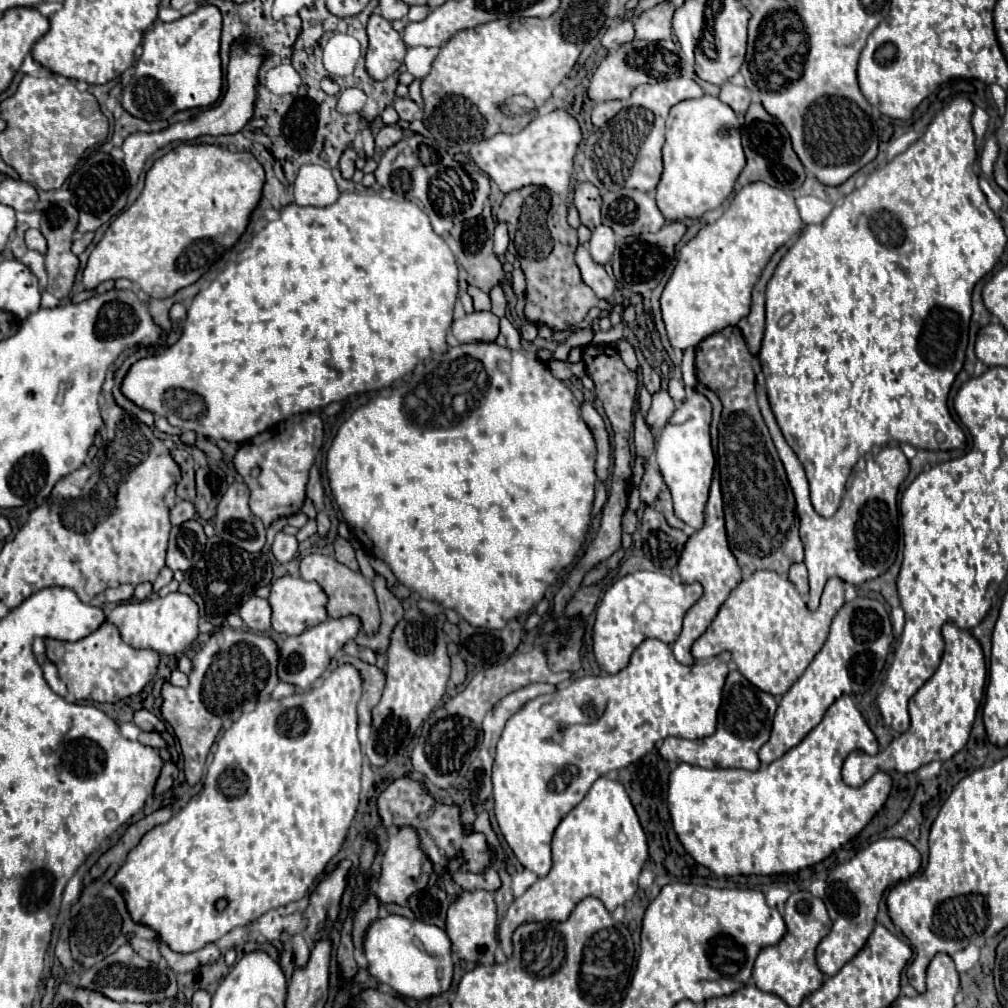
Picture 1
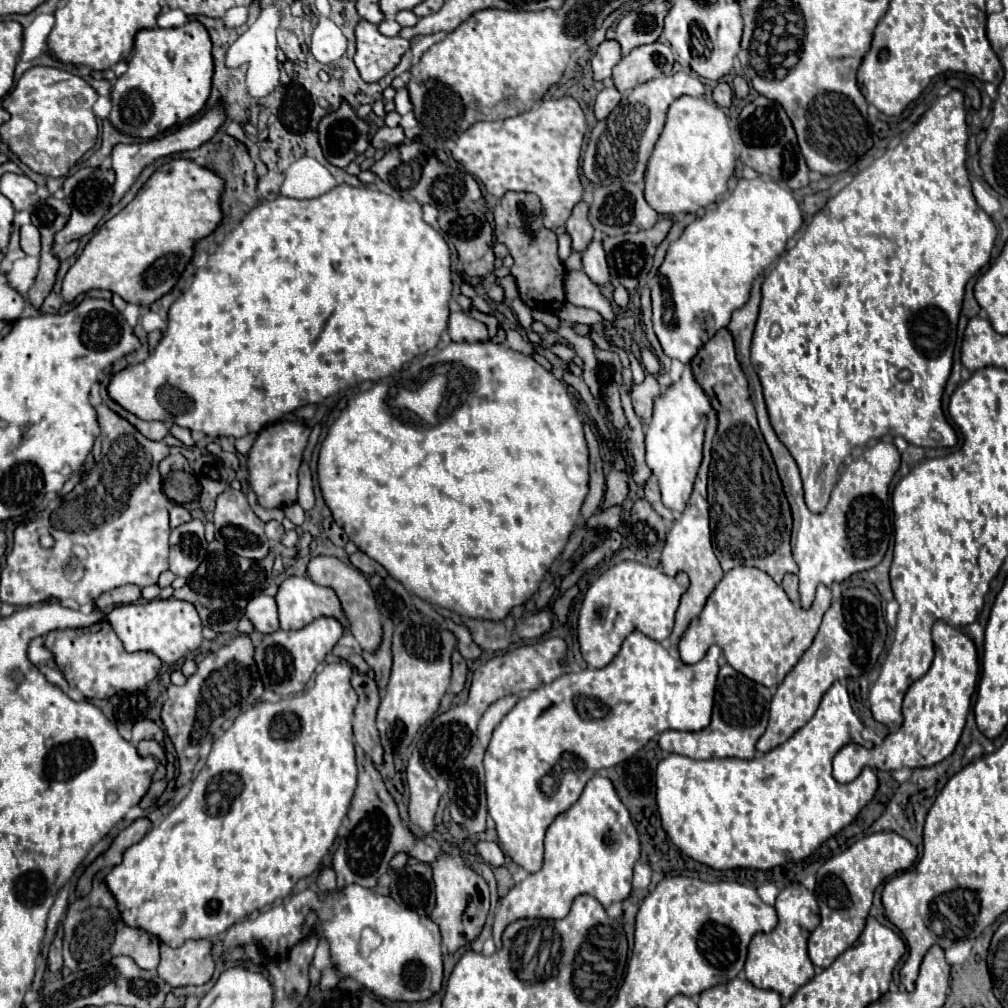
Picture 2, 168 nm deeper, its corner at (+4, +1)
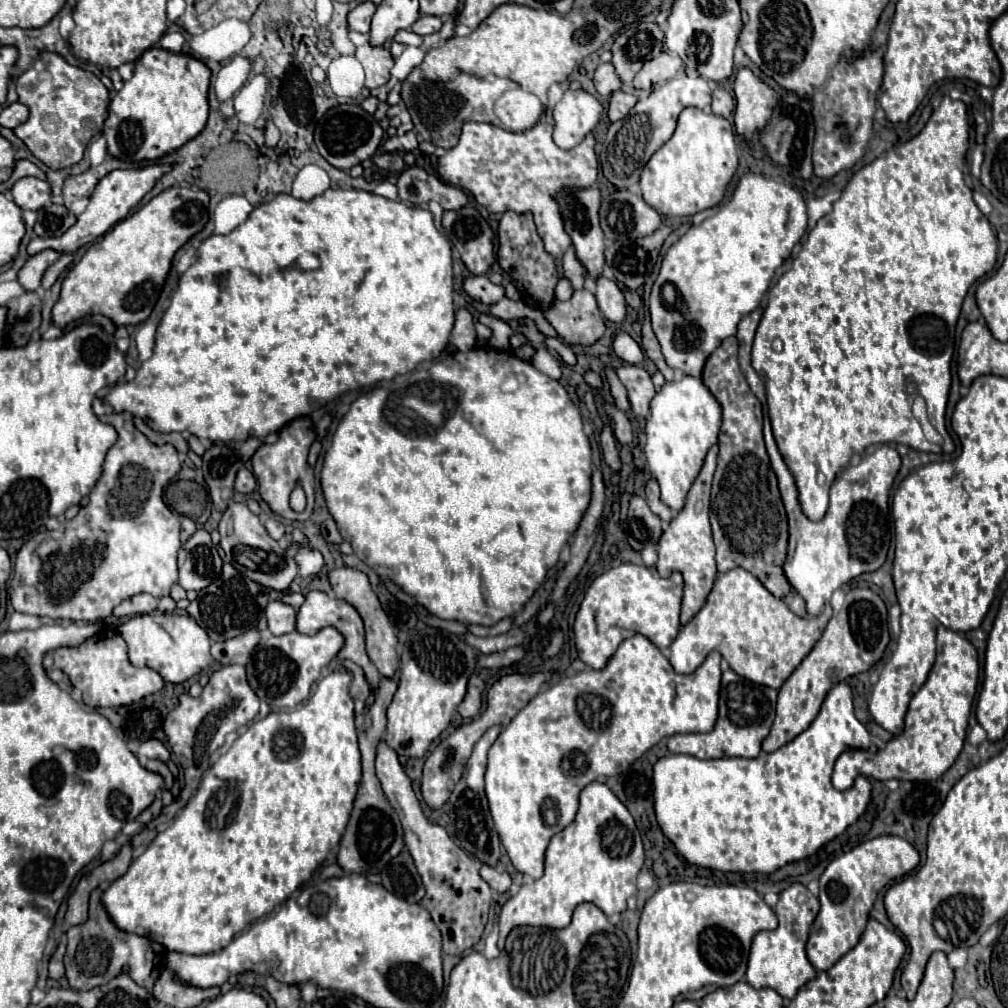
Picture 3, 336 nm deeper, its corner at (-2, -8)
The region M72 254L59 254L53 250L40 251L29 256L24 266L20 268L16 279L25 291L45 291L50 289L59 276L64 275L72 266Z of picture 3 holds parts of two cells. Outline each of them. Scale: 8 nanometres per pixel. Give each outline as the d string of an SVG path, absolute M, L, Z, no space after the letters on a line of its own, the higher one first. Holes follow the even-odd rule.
M53 250L40 251L37 255L29 256L24 266L20 268L16 279L25 291L40 291L42 276L50 265L53 265L60 254Z
M60 254L60 257L58 257L57 261L53 263L53 265L50 265L50 267L46 269L44 276L42 276L42 291L50 289L50 287L55 284L55 281L58 280L59 276L64 275L67 269L72 266L72 261L72 254Z

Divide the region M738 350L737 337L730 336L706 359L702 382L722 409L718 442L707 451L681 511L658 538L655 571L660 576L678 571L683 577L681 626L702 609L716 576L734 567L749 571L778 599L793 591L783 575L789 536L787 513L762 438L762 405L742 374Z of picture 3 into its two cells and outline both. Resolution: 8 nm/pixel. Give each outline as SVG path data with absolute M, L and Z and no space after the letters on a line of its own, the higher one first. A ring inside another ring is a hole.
M730 336L710 353L702 369L702 382L720 403L719 453L713 483L709 523L716 544L718 574L742 567L754 575L774 597L783 599L793 591L783 575L787 557L788 521L778 481L765 447L762 405L750 390L738 361L739 343Z
M718 444L710 446L703 460L702 469L698 472L698 476L695 476L695 481L686 494L681 511L675 514L670 524L663 528L662 534L658 538L658 549L656 549L658 561L655 564L655 571L660 576L670 576L673 571L678 571L683 577L683 596L679 616L681 626L686 625L702 609L703 603L706 603L707 595L710 594L714 585L716 576L718 576L715 559L716 544L714 544L711 524L709 523L709 511L711 486L718 464L719 448Z

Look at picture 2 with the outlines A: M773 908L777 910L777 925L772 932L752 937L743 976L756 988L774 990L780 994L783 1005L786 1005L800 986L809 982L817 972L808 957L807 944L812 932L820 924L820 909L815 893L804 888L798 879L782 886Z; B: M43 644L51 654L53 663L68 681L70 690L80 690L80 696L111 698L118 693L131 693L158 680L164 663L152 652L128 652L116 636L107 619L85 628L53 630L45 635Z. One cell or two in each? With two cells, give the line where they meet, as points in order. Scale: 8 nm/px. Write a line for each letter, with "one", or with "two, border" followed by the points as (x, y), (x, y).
A: one
B: one

